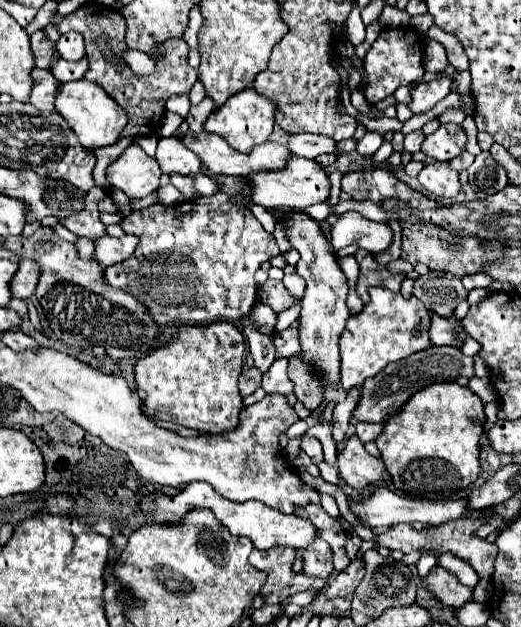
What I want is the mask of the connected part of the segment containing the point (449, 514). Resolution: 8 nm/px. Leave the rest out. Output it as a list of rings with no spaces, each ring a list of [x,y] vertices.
[[[376,486],[370,494],[360,494],[360,496],[348,496],[348,506],[352,510],[352,514],[368,524],[370,528],[378,528],[378,526],[390,526],[396,522],[422,522],[432,524],[432,526],[440,526],[448,520],[456,520],[456,518],[464,518],[470,510],[466,508],[466,500],[454,500],[454,502],[430,502],[430,500],[410,500],[410,498],[402,498],[398,494],[394,494],[392,490],[384,488],[384,486]]]

